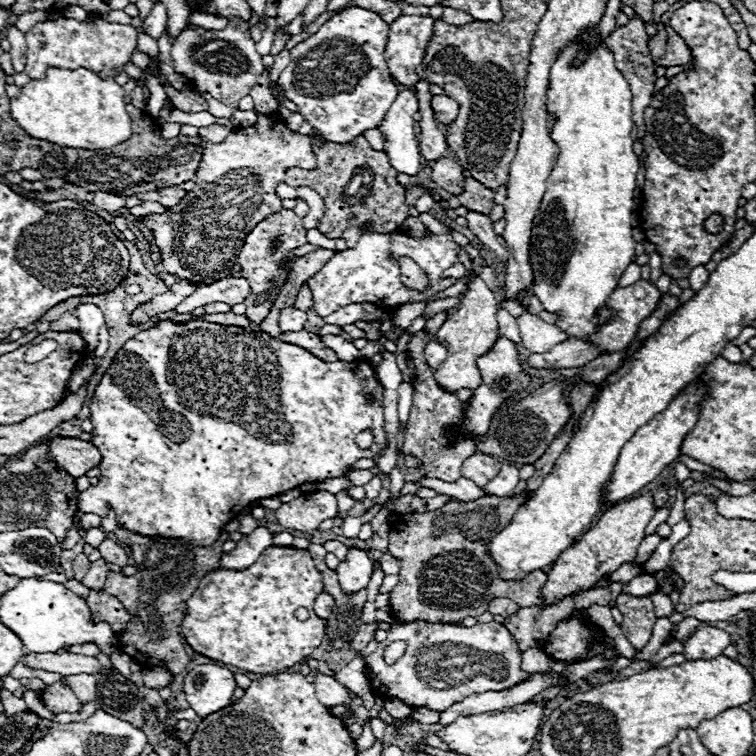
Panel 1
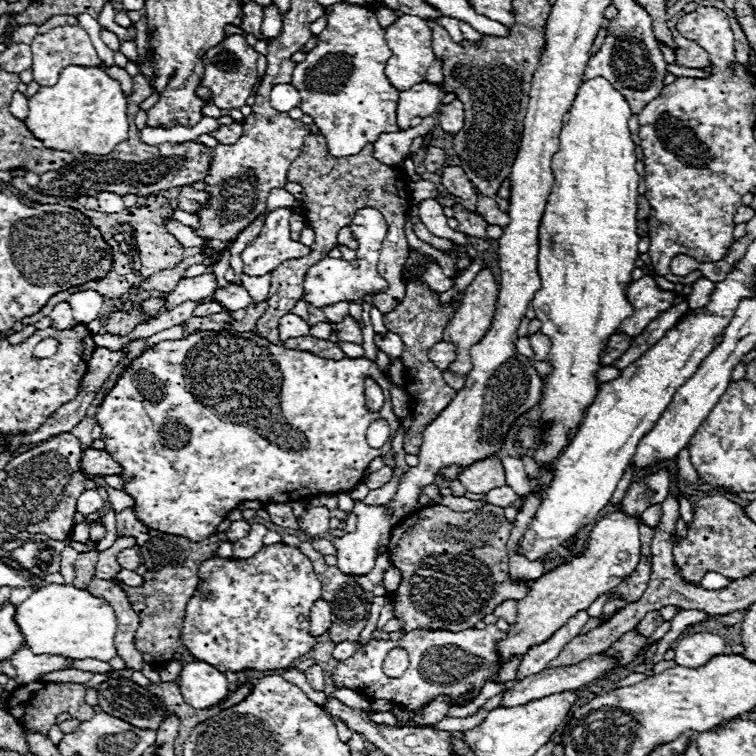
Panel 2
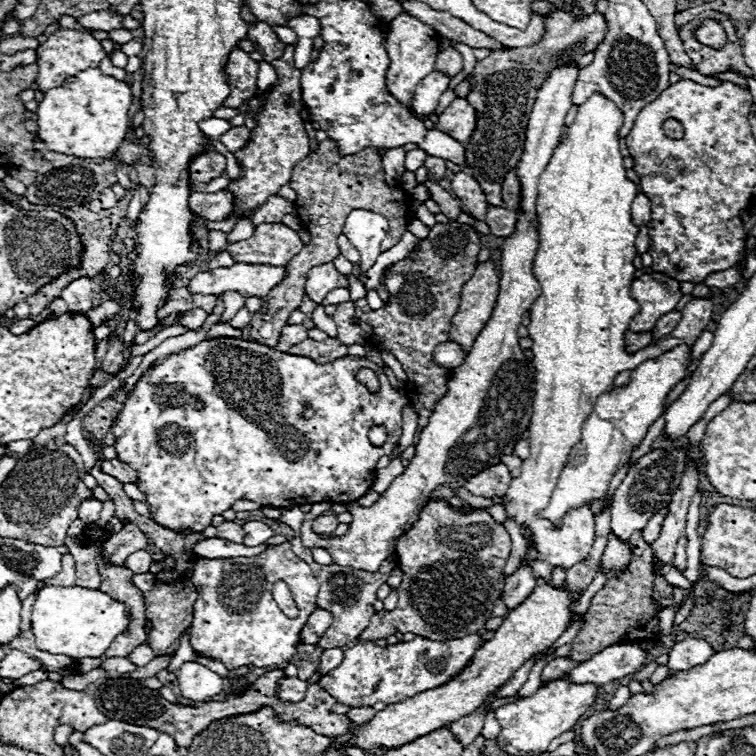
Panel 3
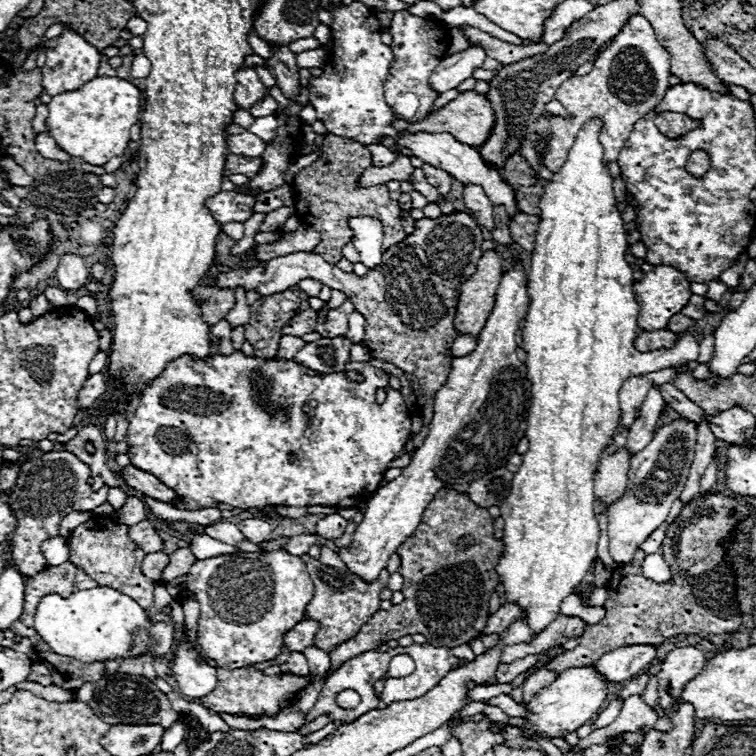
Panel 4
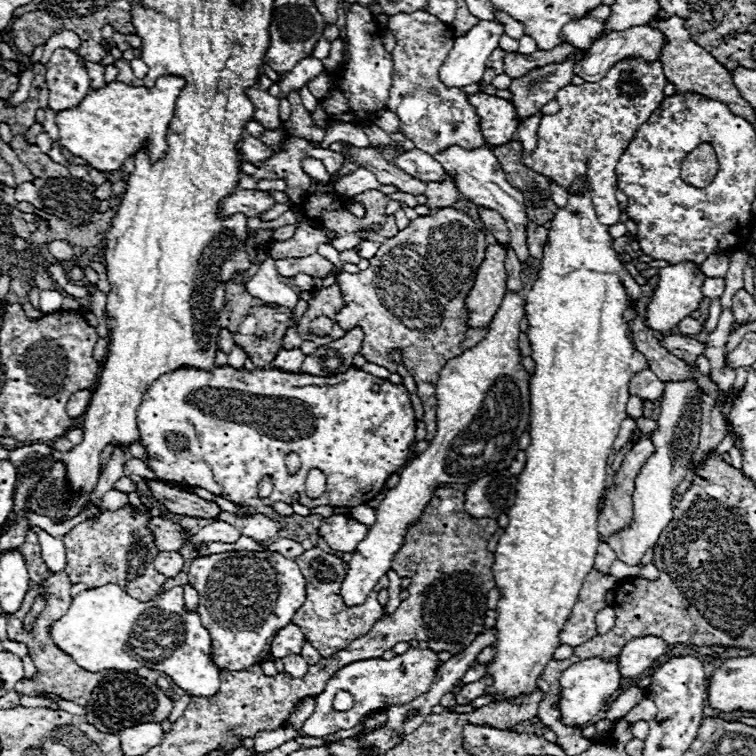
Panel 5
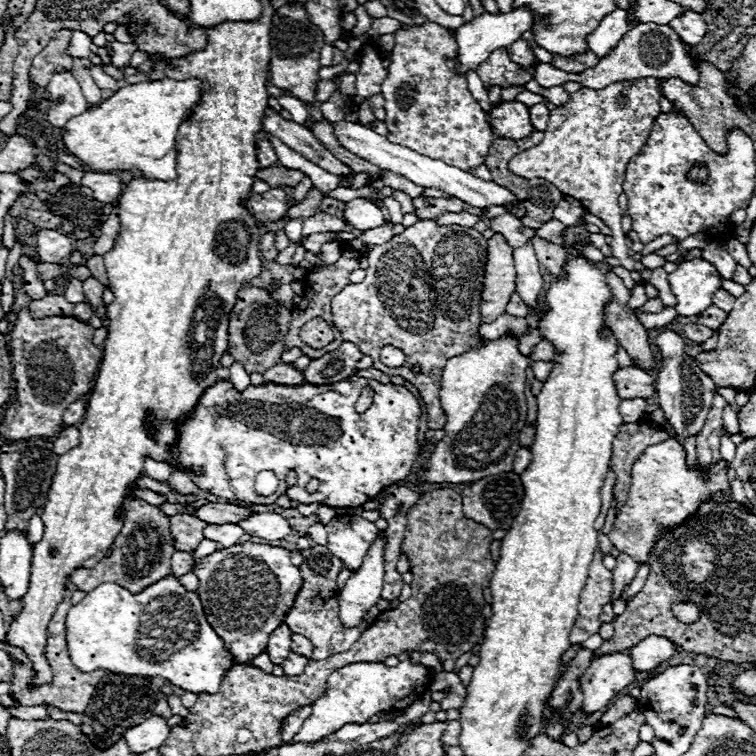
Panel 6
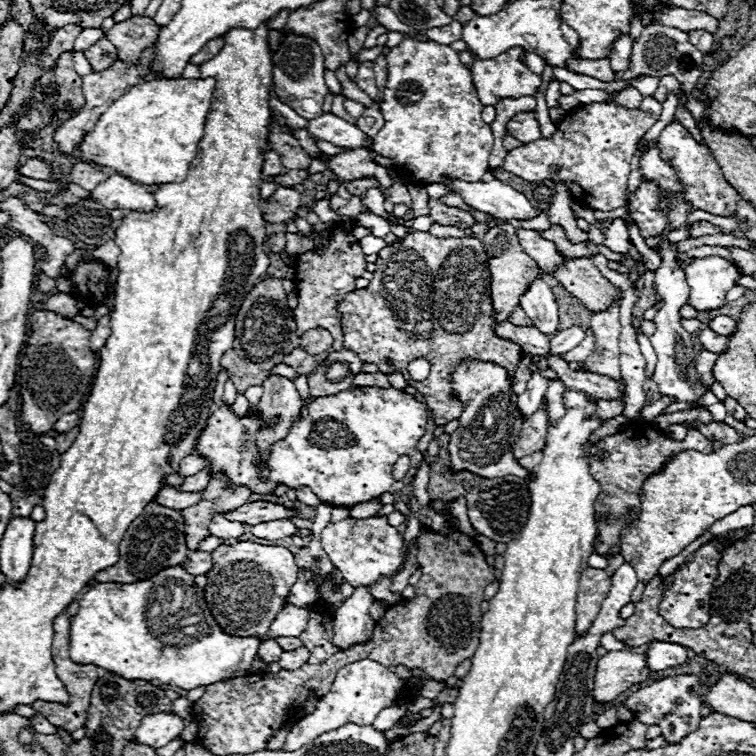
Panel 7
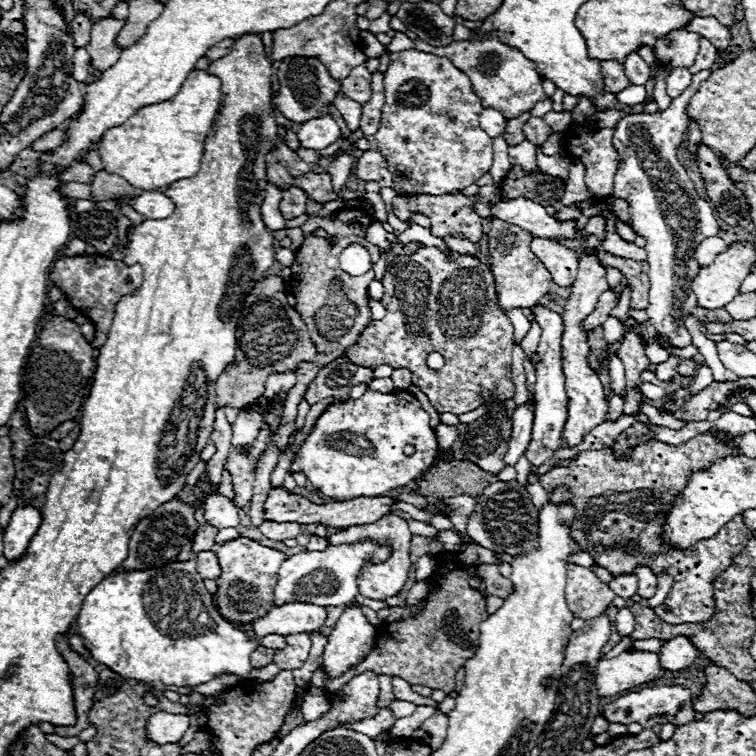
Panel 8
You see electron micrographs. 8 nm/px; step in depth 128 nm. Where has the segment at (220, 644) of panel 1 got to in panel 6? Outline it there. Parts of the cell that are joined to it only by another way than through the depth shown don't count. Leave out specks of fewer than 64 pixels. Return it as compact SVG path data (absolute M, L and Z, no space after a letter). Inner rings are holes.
M254 542L234 544L196 560L194 574L200 580L198 596L206 620L234 652L238 664L248 664L266 650L268 636L282 624L302 586L300 570L290 562L290 550Z

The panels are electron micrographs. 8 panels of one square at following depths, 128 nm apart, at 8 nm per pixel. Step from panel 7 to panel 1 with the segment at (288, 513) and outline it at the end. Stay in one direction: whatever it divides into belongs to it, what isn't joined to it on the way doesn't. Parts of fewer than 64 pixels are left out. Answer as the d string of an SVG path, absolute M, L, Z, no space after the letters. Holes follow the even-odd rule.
M56 436L50 440L50 454L56 458L58 466L70 472L74 478L84 476L88 470L98 468L102 462L102 454L90 442L78 438L62 438Z

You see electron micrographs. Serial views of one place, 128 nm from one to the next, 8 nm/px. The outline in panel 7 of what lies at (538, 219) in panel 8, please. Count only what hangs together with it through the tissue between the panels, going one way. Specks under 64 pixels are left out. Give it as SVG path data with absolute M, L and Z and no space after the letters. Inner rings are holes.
M496 178L492 182L446 180L444 184L452 184L472 208L482 210L498 220L532 220L542 214L542 210L534 208L524 194Z

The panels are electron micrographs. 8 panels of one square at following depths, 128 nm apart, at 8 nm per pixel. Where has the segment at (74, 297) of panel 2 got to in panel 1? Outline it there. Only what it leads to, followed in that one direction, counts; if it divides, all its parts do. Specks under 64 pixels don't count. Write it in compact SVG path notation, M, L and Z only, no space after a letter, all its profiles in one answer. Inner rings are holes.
M78 304L74 314L80 320L78 332L86 340L86 352L92 352L98 344L98 332L100 332L100 326L104 324L104 316L96 304Z

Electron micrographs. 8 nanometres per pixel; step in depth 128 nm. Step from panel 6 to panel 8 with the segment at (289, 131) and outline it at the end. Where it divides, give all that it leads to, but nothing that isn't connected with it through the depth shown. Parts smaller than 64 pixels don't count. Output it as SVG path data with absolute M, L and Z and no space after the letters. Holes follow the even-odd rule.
M366 150L364 156L356 162L356 176L362 180L374 180L378 182L382 188L392 188L392 174L388 170L388 162L380 152L374 150Z

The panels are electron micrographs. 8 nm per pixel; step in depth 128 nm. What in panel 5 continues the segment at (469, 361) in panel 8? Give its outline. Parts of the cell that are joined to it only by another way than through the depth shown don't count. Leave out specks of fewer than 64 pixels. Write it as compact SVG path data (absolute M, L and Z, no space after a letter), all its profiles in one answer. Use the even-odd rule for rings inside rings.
M442 208L428 216L418 216L410 220L408 228L384 240L366 270L360 270L358 274L342 272L338 276L344 307L337 313L336 322L344 328L344 332L360 324L360 328L364 328L364 342L360 354L368 362L384 366L390 372L396 372L396 364L388 358L388 352L394 348L402 350L404 366L416 380L418 396L424 404L424 424L428 430L426 440L432 440L436 432L436 384L440 378L440 370L450 358L462 354L460 344L468 332L466 320L470 316L466 308L466 296L474 286L474 274L484 260L486 246L488 244L484 232L466 212Z

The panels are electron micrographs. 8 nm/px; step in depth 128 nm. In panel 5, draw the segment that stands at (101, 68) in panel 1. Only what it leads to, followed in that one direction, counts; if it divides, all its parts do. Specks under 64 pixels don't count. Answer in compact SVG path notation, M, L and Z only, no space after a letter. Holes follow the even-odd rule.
M58 48L46 64L46 84L50 90L48 108L56 114L76 108L88 94L90 78L78 62L78 54Z

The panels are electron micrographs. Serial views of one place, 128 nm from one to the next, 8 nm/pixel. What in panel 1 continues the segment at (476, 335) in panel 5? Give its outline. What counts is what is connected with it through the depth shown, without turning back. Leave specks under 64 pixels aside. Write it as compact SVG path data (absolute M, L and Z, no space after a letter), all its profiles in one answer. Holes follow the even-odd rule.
M430 342L428 348L424 350L424 354L426 354L426 362L428 362L428 366L438 368L438 366L446 360L448 350L446 350L442 344L438 344L438 342Z

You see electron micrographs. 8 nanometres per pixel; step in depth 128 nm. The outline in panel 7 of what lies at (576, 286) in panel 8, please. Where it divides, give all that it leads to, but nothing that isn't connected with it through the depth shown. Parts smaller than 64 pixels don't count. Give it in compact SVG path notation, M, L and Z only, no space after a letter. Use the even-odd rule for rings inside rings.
M596 400L596 412L594 416L600 418L600 420L610 420L610 418L616 418L616 416L622 416L624 414L624 402L622 400Z

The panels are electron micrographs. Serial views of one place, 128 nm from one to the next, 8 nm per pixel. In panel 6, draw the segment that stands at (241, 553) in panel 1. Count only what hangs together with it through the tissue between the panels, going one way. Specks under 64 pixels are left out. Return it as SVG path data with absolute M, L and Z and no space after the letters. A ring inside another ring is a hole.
M268 512L254 514L248 520L242 520L238 524L250 536L258 536L264 540L282 540L290 534L290 524L280 514L268 514Z

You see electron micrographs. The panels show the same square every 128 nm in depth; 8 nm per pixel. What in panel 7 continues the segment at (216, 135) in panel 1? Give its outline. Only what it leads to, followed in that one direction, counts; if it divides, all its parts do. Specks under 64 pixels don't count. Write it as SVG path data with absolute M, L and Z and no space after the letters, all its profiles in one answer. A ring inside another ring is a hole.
M266 150L264 152L264 170L262 170L262 174L264 176L278 176L280 172L286 172L286 168L282 166L278 154L274 150Z

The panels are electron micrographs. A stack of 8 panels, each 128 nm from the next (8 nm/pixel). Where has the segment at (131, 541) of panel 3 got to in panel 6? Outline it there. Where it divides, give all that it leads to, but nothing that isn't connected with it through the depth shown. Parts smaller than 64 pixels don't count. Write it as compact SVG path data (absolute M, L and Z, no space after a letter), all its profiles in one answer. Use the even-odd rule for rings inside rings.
M178 514L172 516L172 536L176 536L176 548L178 550L196 550L202 542L204 522L196 514Z

